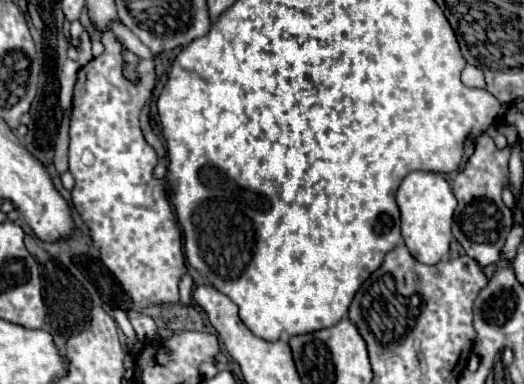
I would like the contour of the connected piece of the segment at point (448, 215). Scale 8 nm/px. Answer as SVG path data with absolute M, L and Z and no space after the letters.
M411 172L397 192L397 204L401 210L401 234L411 256L423 264L437 264L445 258L451 244L451 224L457 200L451 186L441 174Z

